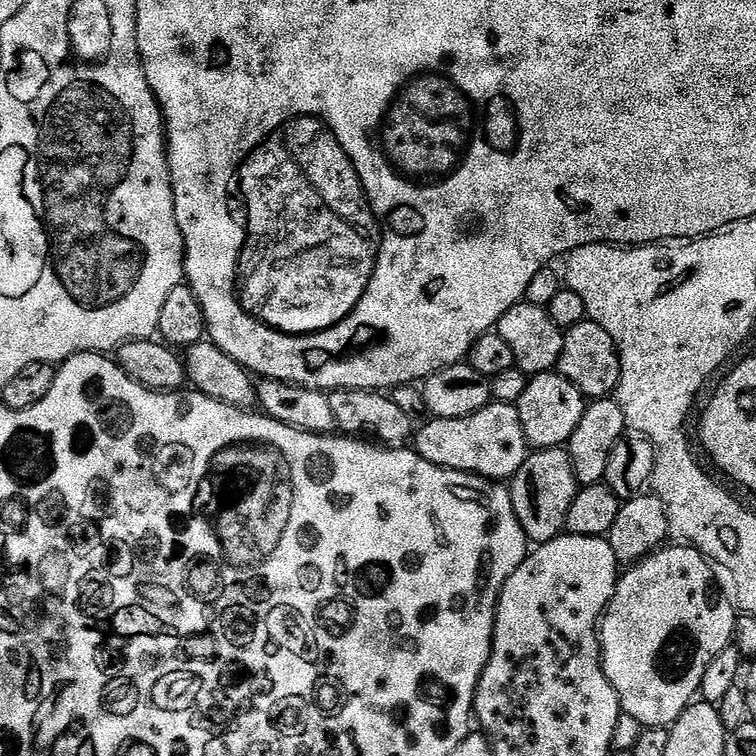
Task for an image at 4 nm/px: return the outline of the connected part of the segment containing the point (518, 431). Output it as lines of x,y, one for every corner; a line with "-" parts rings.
493,402
466,418
432,418
429,421
415,429
414,450
434,466
483,476
486,480
508,482
530,451
515,404

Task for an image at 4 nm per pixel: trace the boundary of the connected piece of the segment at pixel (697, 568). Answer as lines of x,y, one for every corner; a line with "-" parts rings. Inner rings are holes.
662,548
652,553
639,564
629,567
628,572
619,577
616,582
616,589
610,598
608,608
604,611
603,617
598,625
598,635
600,638
600,659
604,665
604,673
614,686
614,690
620,699
620,707
623,712
638,718
638,722
645,728
668,728
677,720
682,713
688,709
689,704
697,699
698,693
703,686
703,675
706,674
706,668
714,662
716,656
722,654
724,650
733,643
735,634
735,624
738,617
737,609
724,603
724,600
717,597
713,591
711,581
709,580
710,563
700,560
695,552
690,551
671,551
665,552

